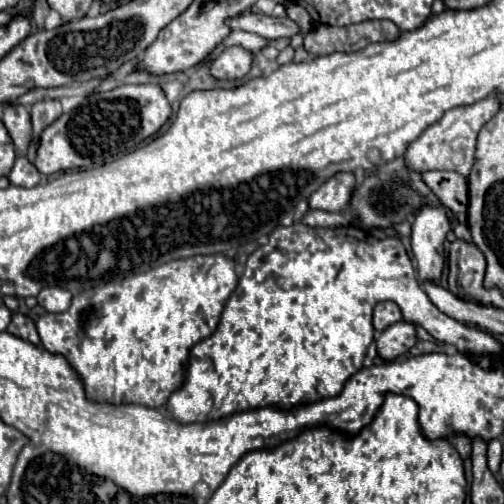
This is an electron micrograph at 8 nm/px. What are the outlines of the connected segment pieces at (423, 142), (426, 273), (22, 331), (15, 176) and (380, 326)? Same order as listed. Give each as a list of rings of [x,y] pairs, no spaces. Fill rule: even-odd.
[[[484,99],[484,103],[474,103],[472,107],[456,107],[448,111],[438,123],[426,127],[422,135],[406,149],[404,163],[408,171],[456,171],[464,177],[468,177],[472,165],[474,165],[474,149],[476,149],[476,137],[478,131],[492,115],[500,109],[500,99]]]
[[[424,205],[412,223],[412,251],[418,261],[420,281],[432,279],[438,283],[444,267],[444,241],[450,231],[446,207]]]
[[[12,313],[12,321],[10,321],[6,331],[16,335],[16,337],[22,337],[22,339],[34,343],[34,345],[40,345],[40,337],[38,337],[34,321],[30,317],[22,315],[22,313]]]
[[[18,157],[8,179],[12,185],[18,185],[18,187],[34,187],[40,183],[40,173],[26,157]]]
[[[380,301],[374,307],[374,329],[376,331],[384,331],[388,325],[392,325],[400,319],[402,319],[400,307],[394,301]]]

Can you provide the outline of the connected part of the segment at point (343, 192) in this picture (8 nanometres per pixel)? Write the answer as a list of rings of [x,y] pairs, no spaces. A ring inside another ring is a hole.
[[[340,173],[328,179],[318,191],[314,191],[308,199],[310,209],[322,209],[322,211],[332,211],[332,213],[342,213],[348,209],[350,197],[356,189],[356,179],[354,173]]]

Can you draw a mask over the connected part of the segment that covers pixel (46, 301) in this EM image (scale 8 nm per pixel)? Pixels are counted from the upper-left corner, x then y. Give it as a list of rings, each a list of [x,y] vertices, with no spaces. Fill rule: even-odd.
[[[46,287],[38,293],[38,305],[44,307],[46,311],[50,313],[62,313],[70,307],[70,301],[72,301],[72,295],[68,289],[62,289],[62,287]]]

